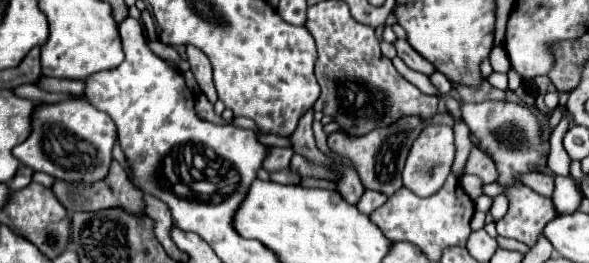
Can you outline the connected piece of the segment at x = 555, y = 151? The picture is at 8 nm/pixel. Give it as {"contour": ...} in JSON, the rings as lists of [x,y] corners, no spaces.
{"contour":[[[564,108],[561,121],[549,137],[551,150],[548,158],[548,167],[554,173],[564,176],[570,175],[571,163],[571,159],[565,151],[562,143],[564,134],[569,128],[567,113],[567,109]]]}

